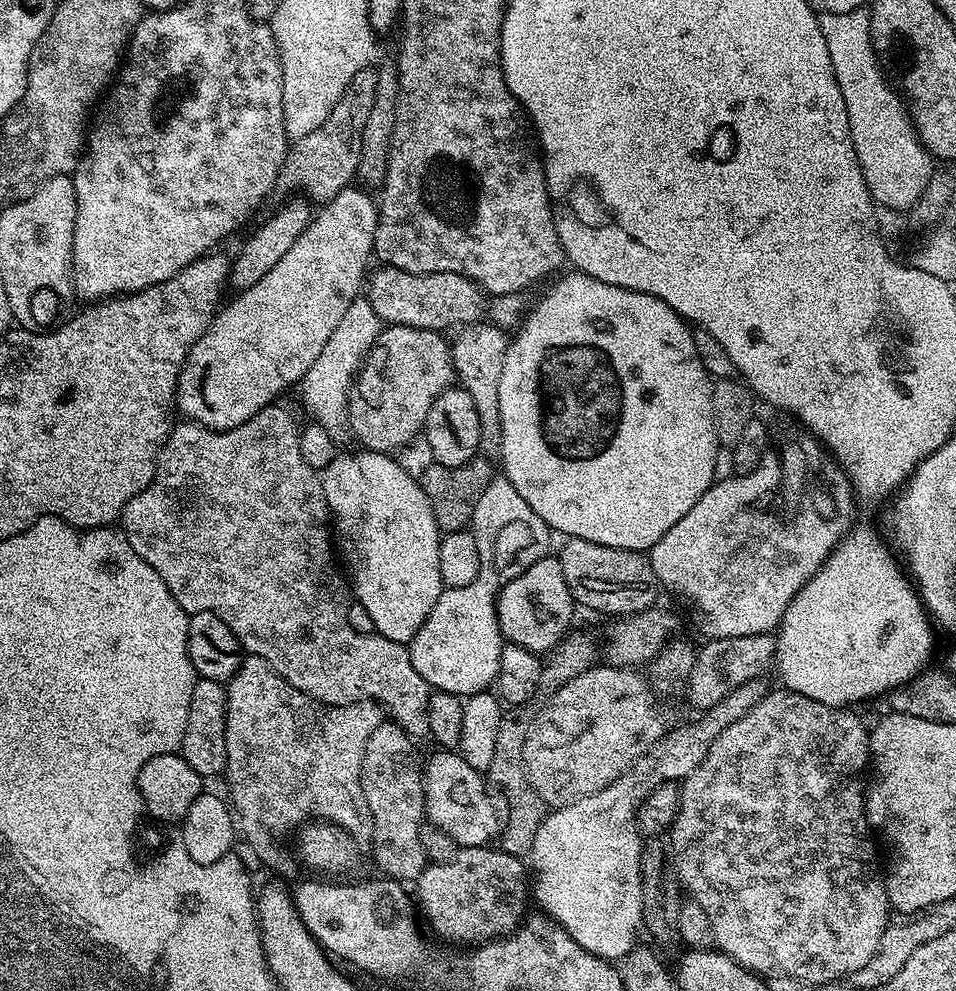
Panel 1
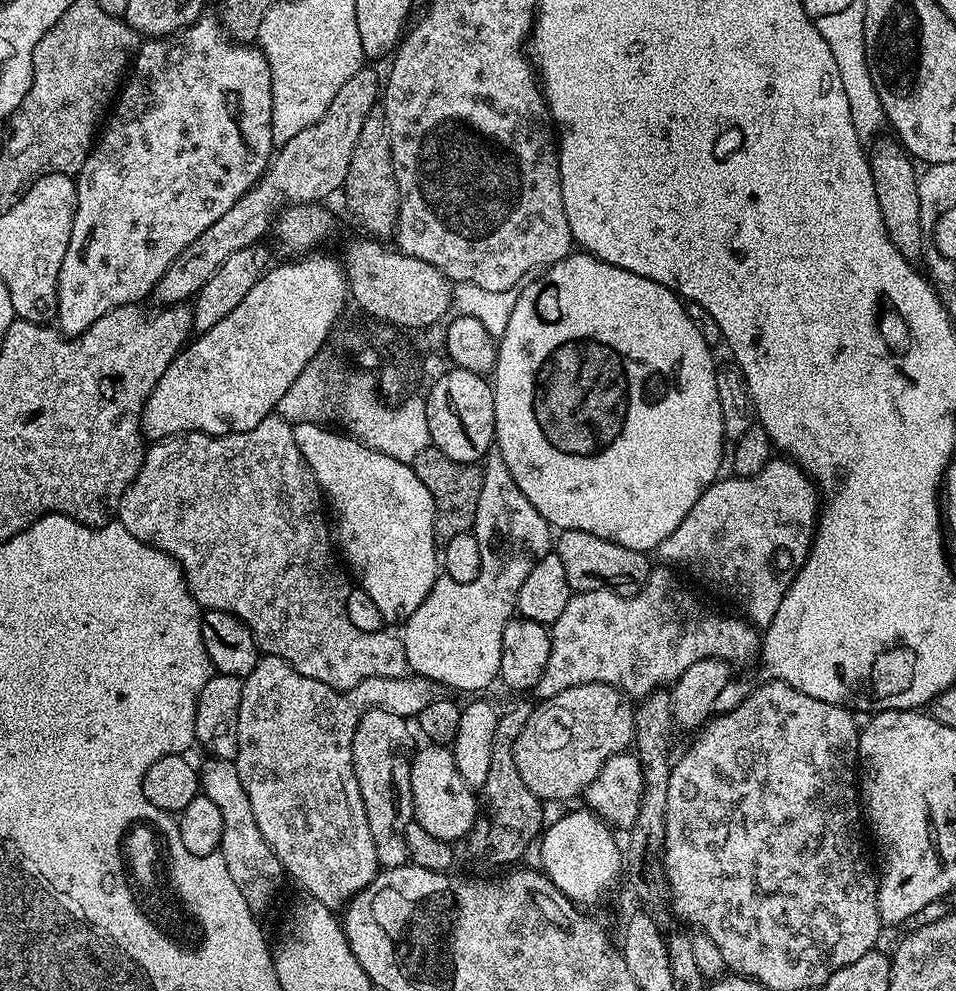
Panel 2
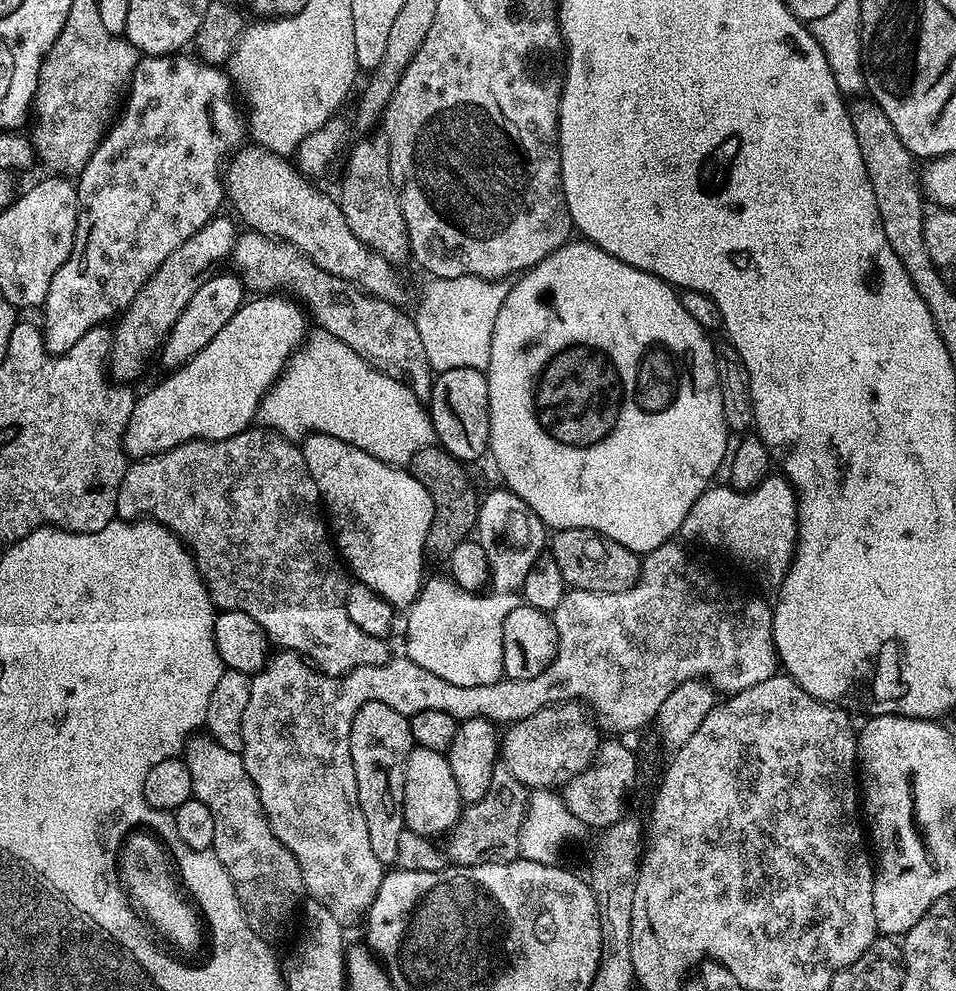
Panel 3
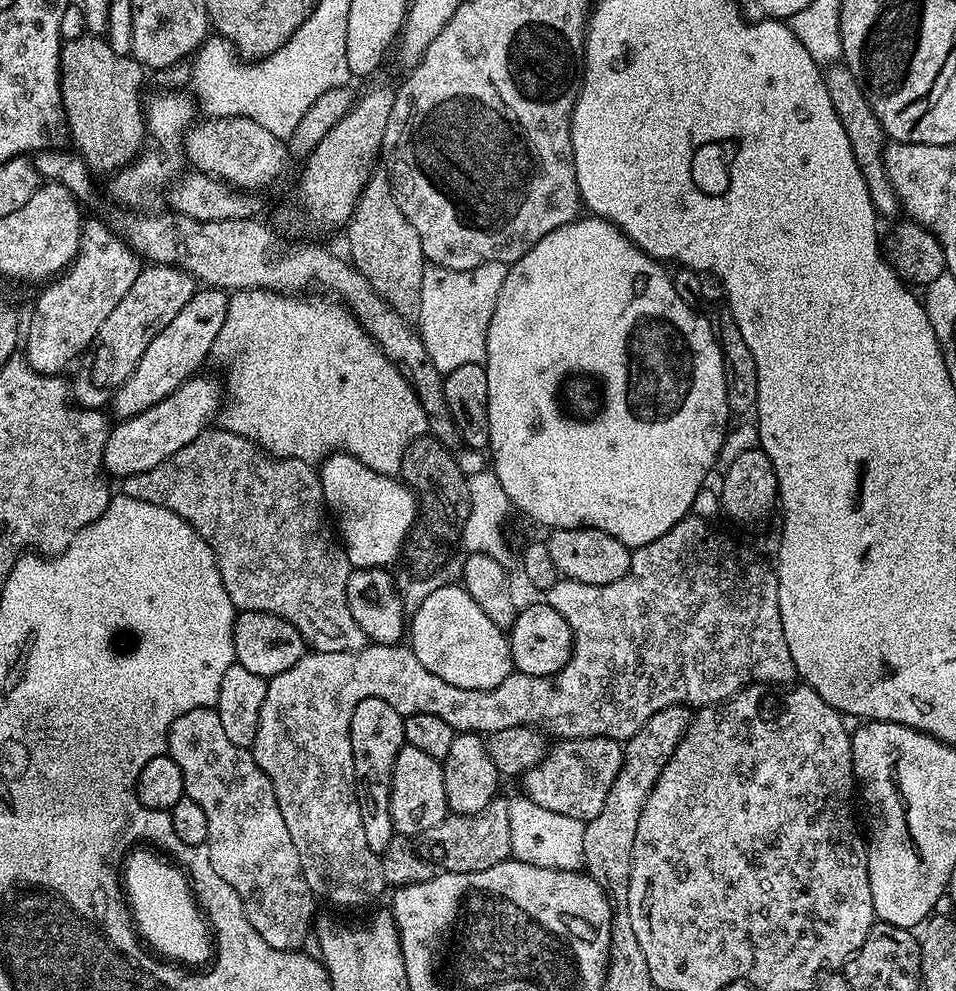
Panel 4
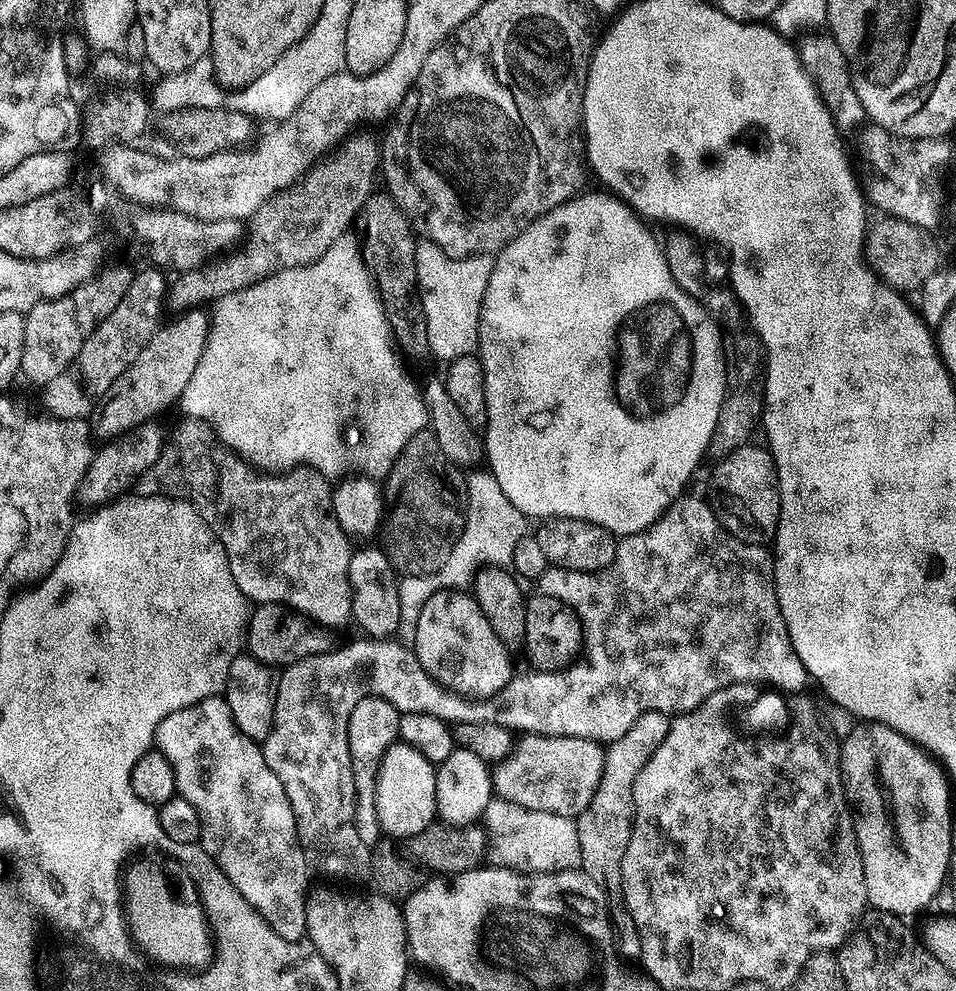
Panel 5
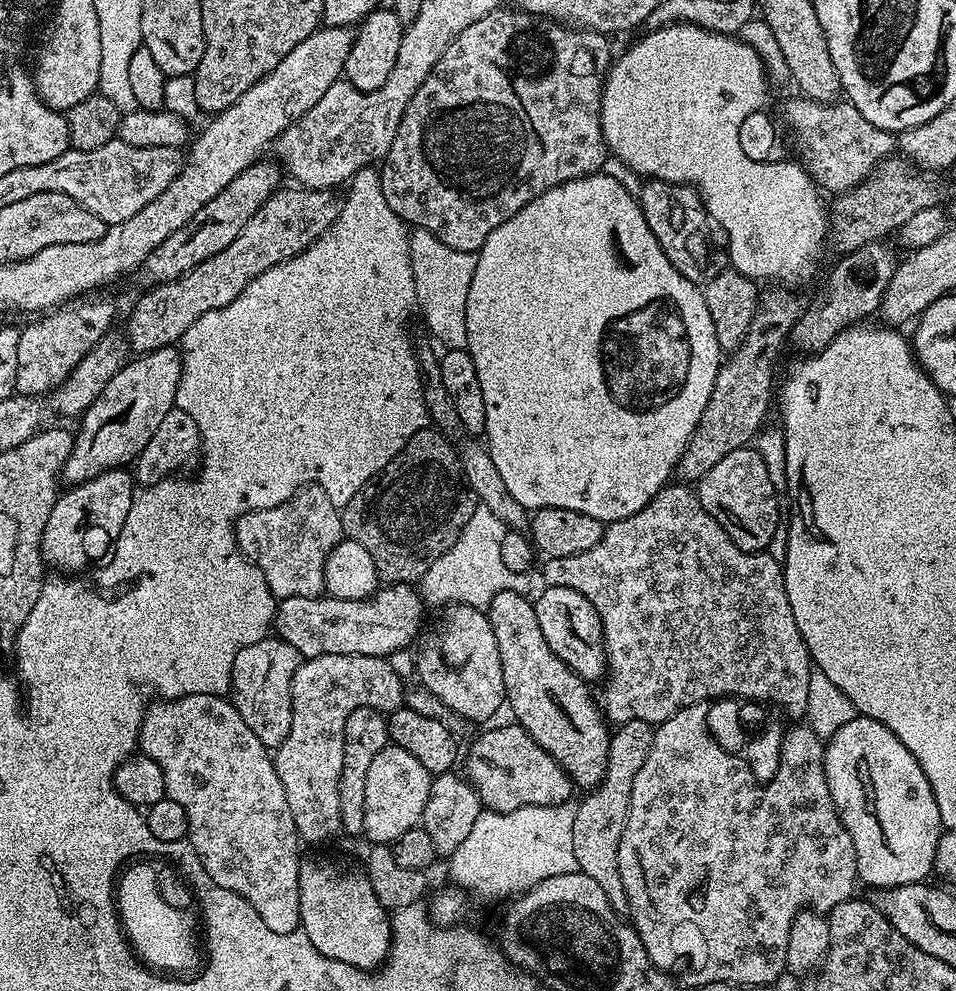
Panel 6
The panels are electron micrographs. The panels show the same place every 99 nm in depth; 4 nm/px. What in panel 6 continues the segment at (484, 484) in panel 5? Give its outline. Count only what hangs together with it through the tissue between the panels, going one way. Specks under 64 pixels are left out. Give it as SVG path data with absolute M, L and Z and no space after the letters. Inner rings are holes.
M477 506L470 514L470 522L458 534L458 541L433 563L426 574L418 581L418 591L425 605L463 606L466 608L487 609L494 594L502 590L524 592L525 573L509 570L502 563L502 538L505 534L504 523L498 514Z

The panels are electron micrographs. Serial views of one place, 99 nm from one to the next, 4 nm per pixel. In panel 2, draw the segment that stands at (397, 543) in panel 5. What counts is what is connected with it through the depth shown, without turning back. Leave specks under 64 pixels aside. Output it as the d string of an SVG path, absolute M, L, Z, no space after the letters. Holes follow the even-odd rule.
M429 447L412 460L414 474L430 490L430 498L434 498L436 513L434 514L434 534L441 545L450 542L450 538L458 538L458 534L472 532L476 523L478 510L478 494L482 494L483 471L476 464L454 462L454 458L446 458L442 450Z

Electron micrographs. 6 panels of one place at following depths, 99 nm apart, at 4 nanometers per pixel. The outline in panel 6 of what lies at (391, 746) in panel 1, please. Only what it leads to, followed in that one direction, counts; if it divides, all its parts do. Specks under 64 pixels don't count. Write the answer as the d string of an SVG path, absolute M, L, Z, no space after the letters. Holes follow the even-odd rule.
M359 708L346 718L342 742L342 774L338 782L338 810L343 835L363 837L366 822L366 773L378 754L390 742L385 713L373 708Z

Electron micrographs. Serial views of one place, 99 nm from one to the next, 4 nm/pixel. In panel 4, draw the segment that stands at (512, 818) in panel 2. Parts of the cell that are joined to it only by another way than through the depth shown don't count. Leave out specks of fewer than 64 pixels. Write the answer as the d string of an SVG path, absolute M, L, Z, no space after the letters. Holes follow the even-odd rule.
M497 798L486 810L474 814L449 814L442 822L422 830L414 837L416 852L446 872L481 872L498 866L512 856L510 846L510 814L508 800Z

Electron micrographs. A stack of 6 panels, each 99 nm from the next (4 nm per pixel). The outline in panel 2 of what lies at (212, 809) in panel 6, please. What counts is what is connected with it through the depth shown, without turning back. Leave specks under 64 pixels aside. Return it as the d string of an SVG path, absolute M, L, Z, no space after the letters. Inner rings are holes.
M215 758L205 761L204 768L202 764L199 769L202 794L214 802L222 814L222 836L218 851L222 858L226 858L226 870L230 870L230 878L234 878L234 886L242 890L246 906L250 906L253 914L261 914L275 898L280 883L286 880L284 867L274 850L270 850L266 838L262 838L258 822L254 822L254 810L250 810L250 798L246 798L246 790L242 786L242 778L238 778L235 763Z

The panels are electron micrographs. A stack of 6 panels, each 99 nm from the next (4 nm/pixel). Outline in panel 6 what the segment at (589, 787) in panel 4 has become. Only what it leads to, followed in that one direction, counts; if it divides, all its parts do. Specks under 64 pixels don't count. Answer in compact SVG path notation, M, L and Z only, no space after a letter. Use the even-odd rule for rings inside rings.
M515 722L482 733L468 750L464 774L489 812L512 813L528 805L558 805L571 799L574 785L565 771Z

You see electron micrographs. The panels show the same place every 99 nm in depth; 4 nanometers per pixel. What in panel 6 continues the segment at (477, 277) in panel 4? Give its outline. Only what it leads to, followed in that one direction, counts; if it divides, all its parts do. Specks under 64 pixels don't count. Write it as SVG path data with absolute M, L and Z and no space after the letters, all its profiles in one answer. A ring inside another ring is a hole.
M415 228L409 233L408 245L410 246L411 273L414 274L415 294L417 309L422 312L424 322L433 336L440 340L443 347L463 348L466 346L466 297L470 290L470 281L474 276L478 254L470 251L454 250L446 246L436 234L430 230Z

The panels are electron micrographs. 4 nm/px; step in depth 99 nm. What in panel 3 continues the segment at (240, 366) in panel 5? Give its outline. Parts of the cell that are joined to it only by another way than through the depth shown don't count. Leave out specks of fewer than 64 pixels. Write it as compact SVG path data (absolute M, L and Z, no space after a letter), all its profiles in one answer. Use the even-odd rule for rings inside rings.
M316 330L307 337L306 343L297 348L291 360L285 364L280 376L265 393L258 409L258 420L263 427L271 428L289 438L303 438L314 432L330 434L366 450L374 458L397 466L411 465L414 454L437 443L436 431L425 401L419 400L402 382L379 372L376 365L369 364L363 356L354 354L346 342L329 332Z

